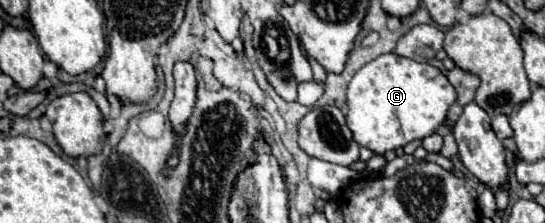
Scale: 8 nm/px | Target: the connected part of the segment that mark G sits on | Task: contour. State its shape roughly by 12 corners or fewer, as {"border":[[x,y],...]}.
{"border":[[396,53],[348,85],[346,125],[376,155],[432,135],[456,91]]}

